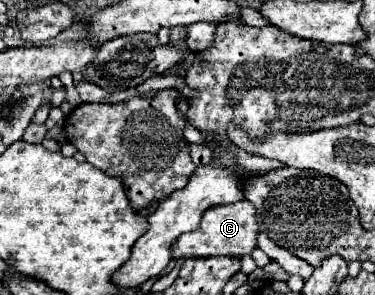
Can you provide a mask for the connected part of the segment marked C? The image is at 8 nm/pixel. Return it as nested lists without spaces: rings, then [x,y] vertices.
[[[236,201],[232,205],[220,205],[216,209],[208,209],[204,213],[200,229],[192,233],[184,233],[180,241],[176,241],[172,255],[174,257],[212,257],[212,255],[232,255],[240,257],[250,253],[256,247],[260,235],[260,225],[256,221],[256,209],[250,201]]]

